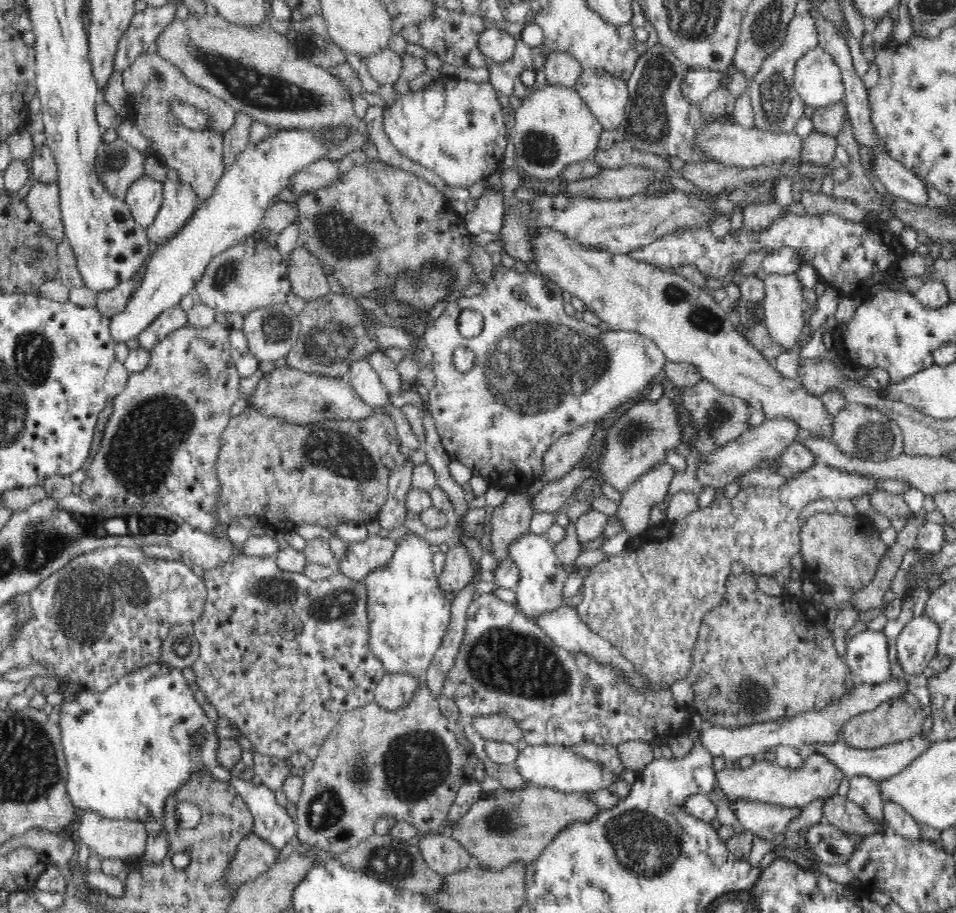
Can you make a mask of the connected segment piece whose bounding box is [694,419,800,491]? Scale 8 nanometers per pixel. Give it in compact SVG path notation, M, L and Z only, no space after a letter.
M766 419L761 425L746 430L736 440L714 449L714 452L710 452L708 456L698 456L696 470L694 470L696 481L701 486L712 487L720 491L735 478L755 468L762 458L779 458L786 448L799 440L799 437L800 431L794 423L786 419Z

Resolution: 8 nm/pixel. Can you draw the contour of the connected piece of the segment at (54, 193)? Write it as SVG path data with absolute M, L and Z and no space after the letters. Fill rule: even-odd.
M57 183L31 184L25 202L30 216L42 227L45 234L57 243L64 240Z

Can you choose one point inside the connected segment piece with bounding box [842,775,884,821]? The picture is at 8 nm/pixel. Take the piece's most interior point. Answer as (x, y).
(863, 790)

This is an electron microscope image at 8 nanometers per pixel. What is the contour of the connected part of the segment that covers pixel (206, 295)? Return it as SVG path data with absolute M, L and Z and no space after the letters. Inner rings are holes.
M248 242L234 244L211 258L192 290L196 300L215 312L245 315L248 311L272 303L283 307L291 286L288 267L276 247L250 245Z

